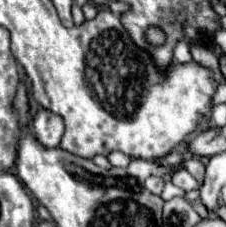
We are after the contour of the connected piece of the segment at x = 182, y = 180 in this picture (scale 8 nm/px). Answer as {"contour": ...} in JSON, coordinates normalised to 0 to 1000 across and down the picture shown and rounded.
{"contour":[[[783,744],[783,753],[765,762],[757,797],[765,797],[783,824],[819,833],[819,841],[845,841],[845,833],[881,833],[881,806],[863,797],[863,780],[845,780],[845,771],[836,771],[819,744]]]}

